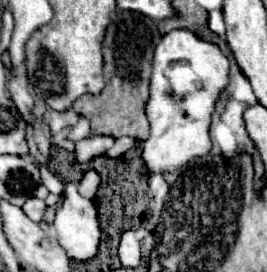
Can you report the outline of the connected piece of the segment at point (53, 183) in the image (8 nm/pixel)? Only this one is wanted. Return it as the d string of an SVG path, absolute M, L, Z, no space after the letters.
M44 163L40 165L40 171L42 171L42 173L40 173L40 175L42 175L42 183L48 187L48 191L54 193L54 195L58 195L58 197L64 197L64 193L66 193L66 183L60 181L58 177L54 177Z

